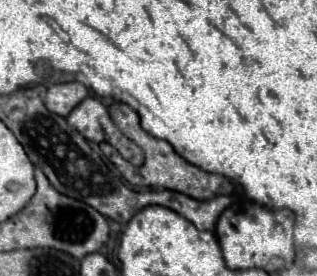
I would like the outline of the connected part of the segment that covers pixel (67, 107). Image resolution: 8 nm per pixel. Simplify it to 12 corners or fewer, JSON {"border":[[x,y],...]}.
{"border":[[80,82],[54,84],[44,104],[68,116],[86,96]]}

